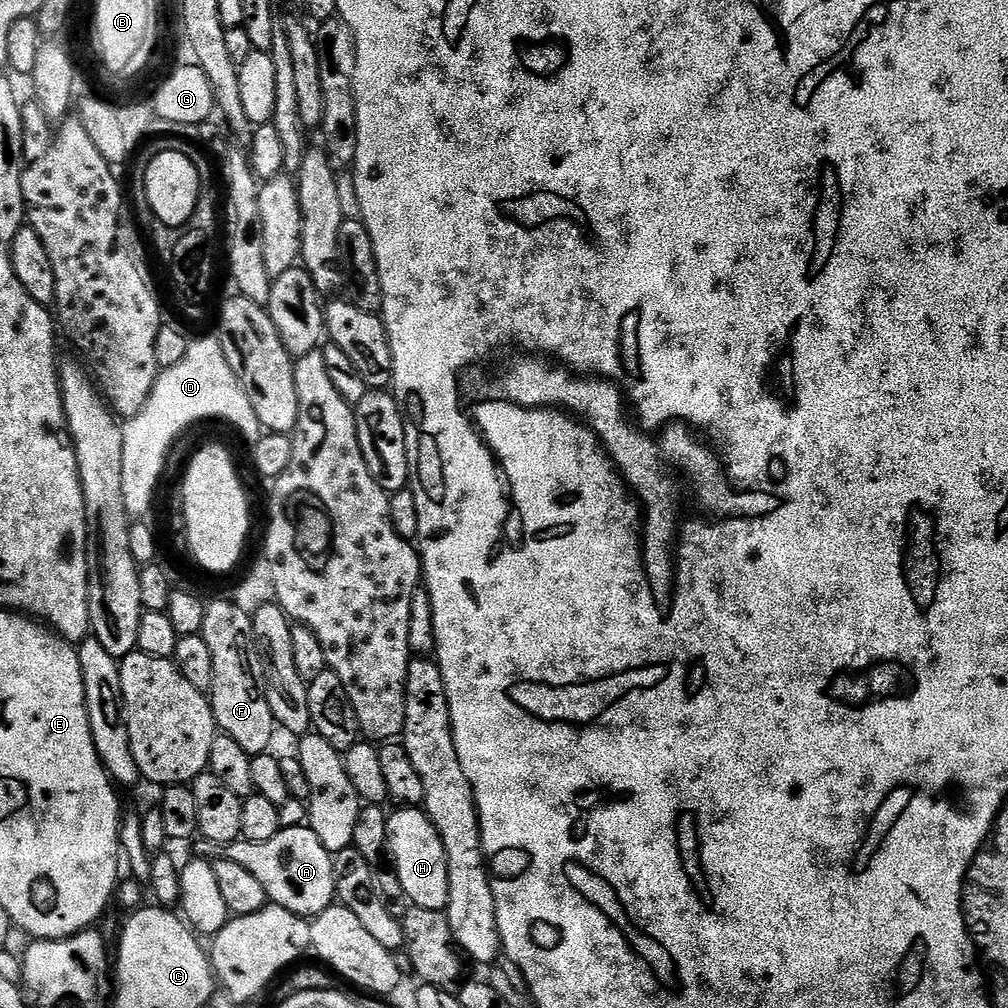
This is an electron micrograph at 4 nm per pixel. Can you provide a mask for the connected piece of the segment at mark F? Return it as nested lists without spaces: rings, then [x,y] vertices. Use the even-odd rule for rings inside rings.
[[[232,598],[226,600],[208,600],[204,609],[204,631],[202,633],[206,646],[210,646],[210,662],[212,663],[212,687],[210,689],[210,703],[212,713],[216,719],[217,729],[223,735],[234,738],[248,756],[263,756],[272,744],[272,735],[278,732],[278,725],[274,714],[264,697],[261,681],[252,673],[252,656],[254,641],[252,634],[252,617],[246,610],[235,604]]]

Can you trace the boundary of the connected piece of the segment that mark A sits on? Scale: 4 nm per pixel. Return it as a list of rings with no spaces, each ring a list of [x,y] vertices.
[[[306,824],[281,828],[278,834],[264,843],[250,843],[241,838],[225,845],[224,856],[255,876],[271,903],[290,910],[296,916],[314,918],[335,903],[333,855],[326,851],[318,836]]]

